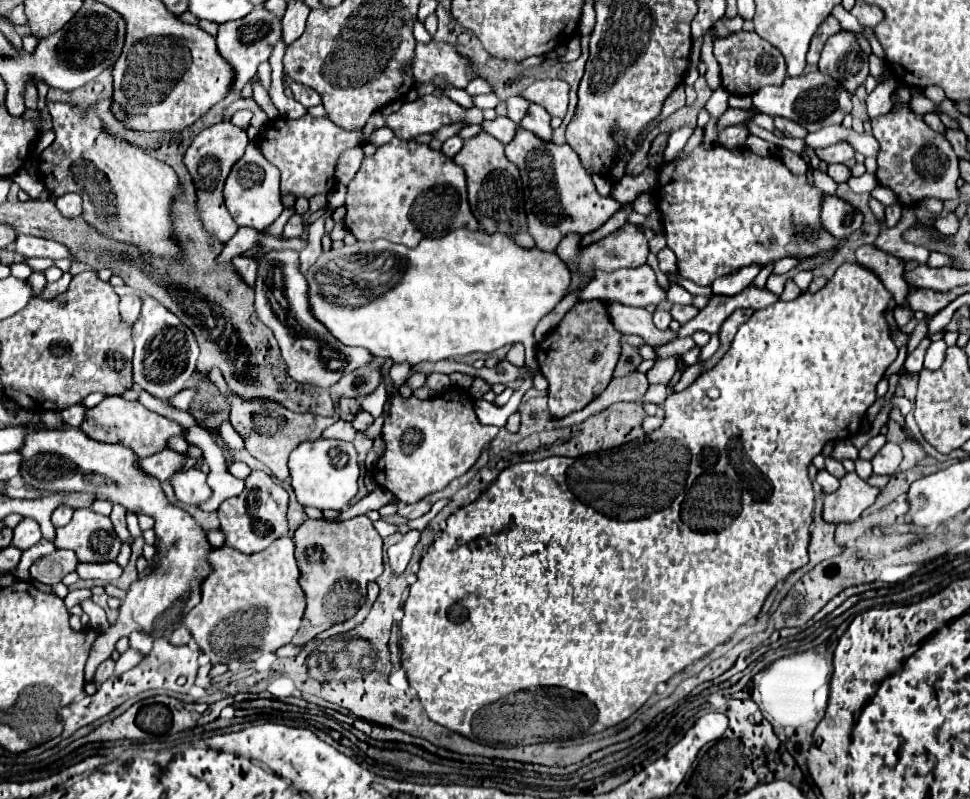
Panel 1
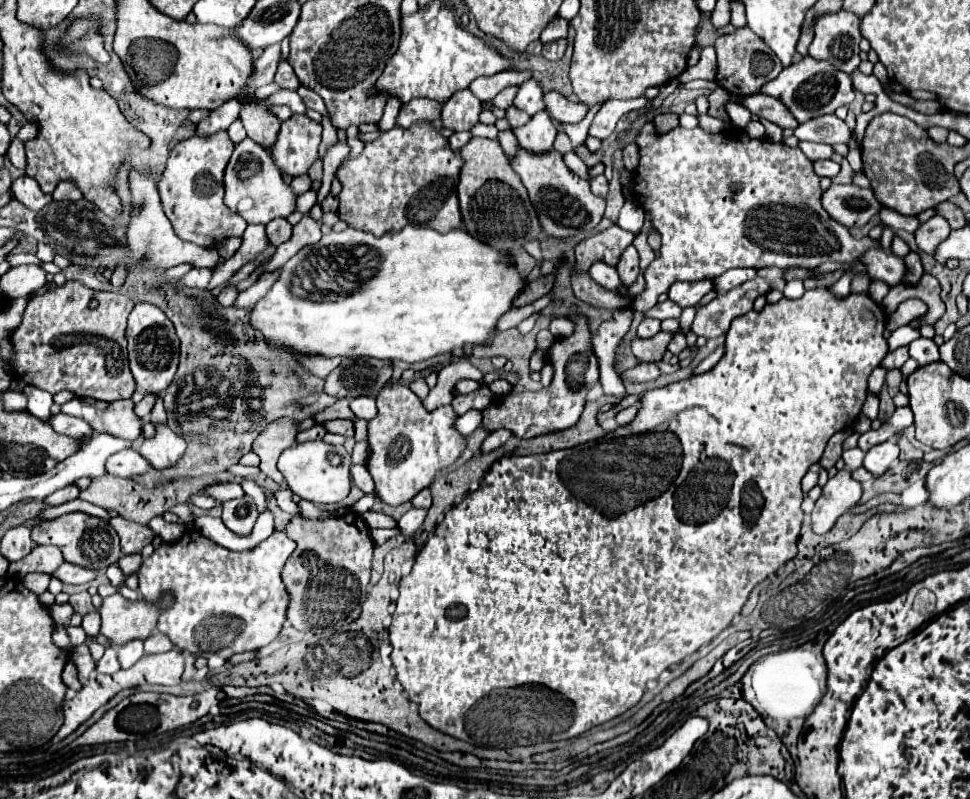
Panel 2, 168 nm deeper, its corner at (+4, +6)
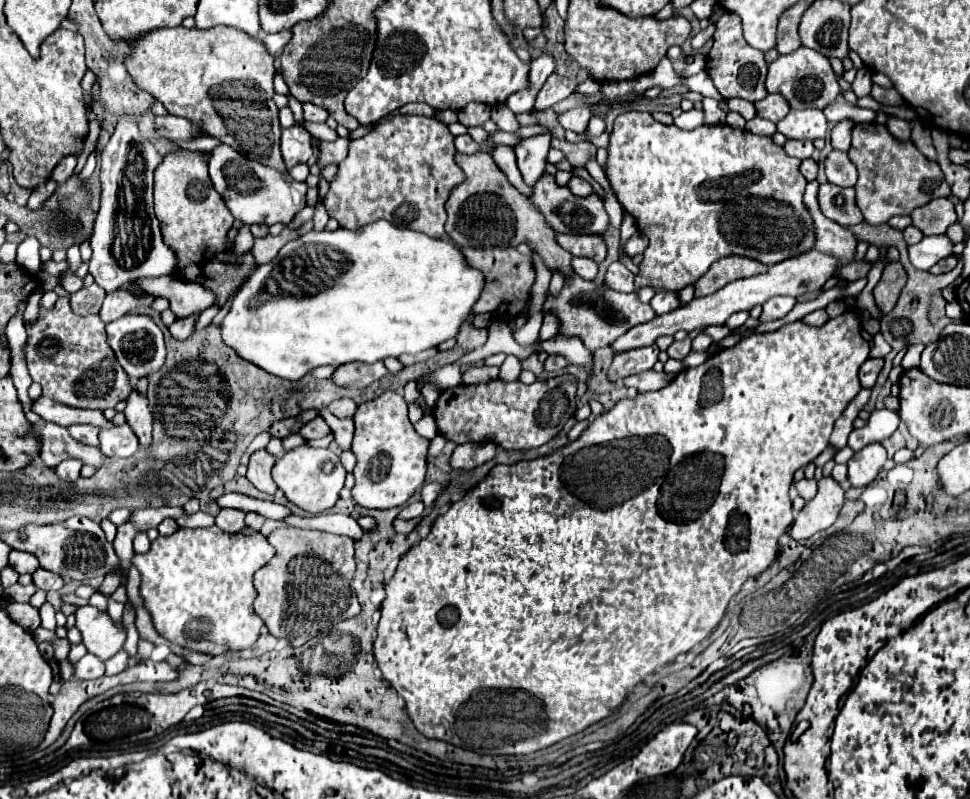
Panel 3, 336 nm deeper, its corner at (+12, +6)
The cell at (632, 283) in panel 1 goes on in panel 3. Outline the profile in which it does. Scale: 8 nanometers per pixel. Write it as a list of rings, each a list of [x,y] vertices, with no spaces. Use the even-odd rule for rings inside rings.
[[[572,258],[572,270],[584,280],[594,280],[598,272],[598,264],[594,264],[590,258]]]

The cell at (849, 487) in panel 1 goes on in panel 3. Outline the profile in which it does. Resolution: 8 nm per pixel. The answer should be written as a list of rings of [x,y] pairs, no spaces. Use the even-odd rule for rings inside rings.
[[[832,478],[818,480],[818,494],[810,502],[806,502],[806,506],[796,516],[788,532],[790,538],[806,540],[816,532],[826,530],[836,522],[842,504],[844,504],[844,490],[838,486],[838,482],[834,482]]]

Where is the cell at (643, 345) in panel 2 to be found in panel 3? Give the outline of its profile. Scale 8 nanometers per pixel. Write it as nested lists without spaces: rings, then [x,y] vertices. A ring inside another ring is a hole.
[[[646,346],[640,350],[630,350],[624,354],[616,354],[610,368],[608,368],[608,380],[616,382],[632,374],[640,374],[646,370],[652,370],[652,366],[658,360],[658,346]]]

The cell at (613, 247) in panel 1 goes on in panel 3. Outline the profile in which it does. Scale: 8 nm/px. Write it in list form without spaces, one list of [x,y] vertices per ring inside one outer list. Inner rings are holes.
[[[612,262],[608,266],[604,282],[618,292],[634,292],[634,274],[622,262]]]

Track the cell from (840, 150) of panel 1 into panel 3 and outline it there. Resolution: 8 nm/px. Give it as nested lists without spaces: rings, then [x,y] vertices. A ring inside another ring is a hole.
[[[786,140],[784,150],[786,150],[788,156],[794,156],[798,160],[804,160],[804,158],[810,158],[812,156],[814,144],[810,140]]]

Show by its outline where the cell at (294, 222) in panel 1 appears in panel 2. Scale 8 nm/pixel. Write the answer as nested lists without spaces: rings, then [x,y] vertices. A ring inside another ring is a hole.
[[[276,218],[272,222],[268,222],[266,226],[266,234],[268,234],[268,240],[274,244],[274,246],[280,246],[282,242],[286,242],[292,234],[292,224],[286,220],[286,218]]]

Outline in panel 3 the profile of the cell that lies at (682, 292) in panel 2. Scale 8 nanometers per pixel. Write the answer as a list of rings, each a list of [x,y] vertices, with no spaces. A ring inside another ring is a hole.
[[[658,292],[658,294],[650,300],[650,306],[652,306],[652,310],[656,312],[656,316],[662,316],[662,314],[666,314],[666,312],[676,310],[676,308],[680,306],[680,302],[678,302],[676,292],[674,292],[674,294],[664,294],[664,292]]]

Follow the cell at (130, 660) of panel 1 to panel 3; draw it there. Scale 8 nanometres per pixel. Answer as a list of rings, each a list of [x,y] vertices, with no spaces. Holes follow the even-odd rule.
[[[92,654],[82,656],[74,664],[74,678],[78,680],[92,680],[100,676],[104,676],[104,662],[100,662],[100,658],[92,658]]]

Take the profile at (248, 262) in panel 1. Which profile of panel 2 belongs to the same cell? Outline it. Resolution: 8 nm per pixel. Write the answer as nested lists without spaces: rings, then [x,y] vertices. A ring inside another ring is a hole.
[[[228,284],[228,286],[218,294],[218,302],[220,302],[222,306],[232,306],[234,300],[236,300],[236,296],[238,296],[236,284]]]

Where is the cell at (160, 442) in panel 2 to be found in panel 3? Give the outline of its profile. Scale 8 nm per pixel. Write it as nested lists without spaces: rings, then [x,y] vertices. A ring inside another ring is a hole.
[[[132,390],[132,394],[126,398],[124,416],[126,416],[126,422],[132,426],[132,430],[136,432],[136,436],[140,438],[140,446],[146,448],[152,438],[152,412],[142,392]]]

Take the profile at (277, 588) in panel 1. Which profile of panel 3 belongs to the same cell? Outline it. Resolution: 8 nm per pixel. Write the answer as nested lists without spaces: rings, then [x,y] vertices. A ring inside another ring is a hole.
[[[210,526],[158,536],[150,552],[132,558],[142,576],[140,598],[152,616],[156,632],[174,644],[208,656],[250,648],[264,626],[252,610],[252,598],[256,598],[252,574],[274,552],[256,530],[228,534],[218,526]]]

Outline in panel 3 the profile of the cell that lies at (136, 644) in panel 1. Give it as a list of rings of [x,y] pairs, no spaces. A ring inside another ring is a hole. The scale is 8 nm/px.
[[[120,650],[118,654],[114,654],[112,658],[108,658],[104,664],[106,664],[106,674],[108,676],[114,676],[114,674],[120,674],[124,668],[126,668],[126,662],[128,662],[128,654],[124,650]]]

